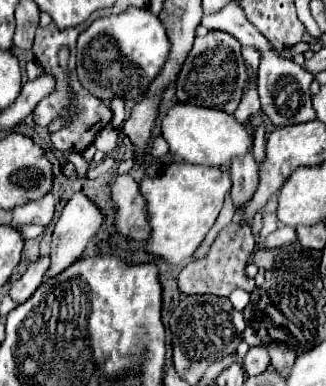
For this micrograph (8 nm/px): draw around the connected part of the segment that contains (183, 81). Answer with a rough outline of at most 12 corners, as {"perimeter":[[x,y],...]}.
{"perimeter":[[196,37],[180,103],[234,113],[246,87],[240,43]]}

